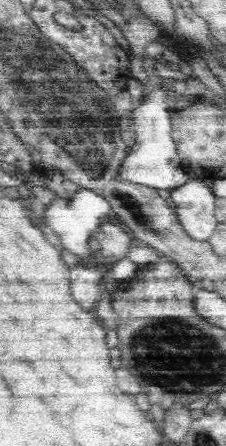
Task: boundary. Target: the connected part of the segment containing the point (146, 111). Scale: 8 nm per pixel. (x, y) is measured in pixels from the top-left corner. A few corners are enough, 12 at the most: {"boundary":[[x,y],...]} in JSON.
{"boundary":[[146,91],[115,180],[172,192],[187,182],[170,91]]}

